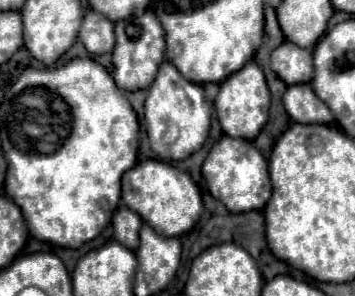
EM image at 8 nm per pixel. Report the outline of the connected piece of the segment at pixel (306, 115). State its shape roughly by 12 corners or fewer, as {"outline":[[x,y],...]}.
{"outline":[[310,85],[288,86],[282,101],[295,122],[324,125],[334,115]]}

